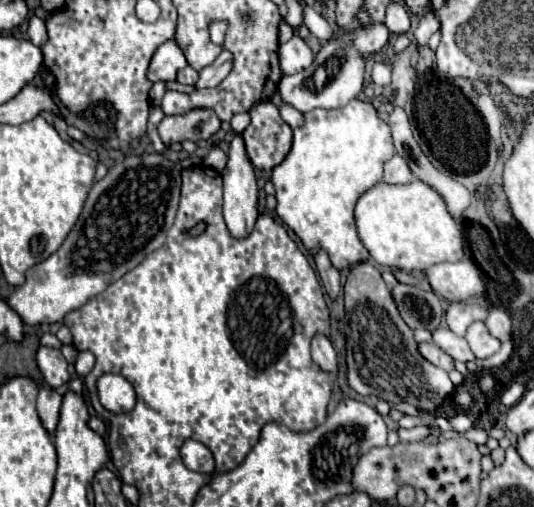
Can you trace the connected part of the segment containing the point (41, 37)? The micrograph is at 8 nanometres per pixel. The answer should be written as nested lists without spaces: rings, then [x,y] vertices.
[[[32,16],[32,18],[28,20],[28,36],[30,36],[30,40],[32,40],[36,46],[42,46],[42,44],[48,40],[46,26],[44,26],[44,20],[42,20],[42,18]]]

